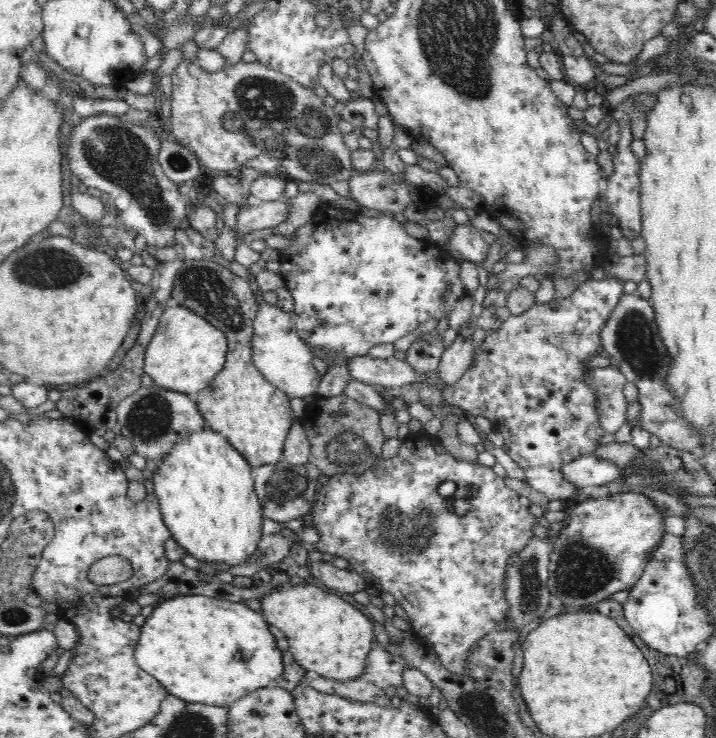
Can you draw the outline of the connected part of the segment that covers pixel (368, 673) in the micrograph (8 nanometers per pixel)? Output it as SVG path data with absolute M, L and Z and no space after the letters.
M376 647L368 654L368 664L364 674L358 680L348 680L348 682L339 682L338 680L330 680L318 676L314 680L303 680L301 685L315 688L318 692L324 694L338 695L344 699L360 702L360 703L376 703L384 708L400 706L404 701L407 701L407 690L402 683L406 662L403 656L392 655L386 652L384 648Z

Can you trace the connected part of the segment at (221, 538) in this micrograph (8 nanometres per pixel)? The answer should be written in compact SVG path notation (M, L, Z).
M206 424L201 431L180 439L169 455L160 460L152 480L162 518L172 538L194 558L206 564L224 562L231 567L242 564L257 549L264 518L254 486L253 469L224 434Z

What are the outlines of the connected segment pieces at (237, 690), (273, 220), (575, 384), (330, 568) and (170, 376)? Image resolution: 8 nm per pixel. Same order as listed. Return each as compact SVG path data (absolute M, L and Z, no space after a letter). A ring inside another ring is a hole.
M203 595L178 596L159 602L141 627L135 649L138 667L164 684L170 694L189 703L221 707L231 705L249 692L271 686L284 673L282 654L263 614L250 610L247 604Z
M286 198L268 201L254 202L246 208L241 208L237 214L237 231L240 234L250 234L266 228L274 228L282 222L286 222L289 214L289 204Z
M616 278L592 279L579 285L569 297L556 302L554 308L550 308L548 303L541 303L534 304L524 314L511 314L497 331L486 334L481 341L476 362L473 362L453 385L442 383L438 370L416 373L407 359L354 356L346 360L346 367L352 373L352 378L369 385L380 384L386 388L398 389L406 384L416 382L421 385L426 382L438 388L444 397L444 403L467 411L471 418L485 416L490 420L492 428L504 437L510 458L524 471L525 480L534 490L550 500L562 502L576 499L582 487L572 484L562 475L562 466L579 456L592 455L592 452L601 446L600 440L605 435L598 419L596 391L590 383L586 383L592 366L584 362L598 354L605 355L601 329L624 294L623 285L622 281Z
M310 549L308 552L308 569L310 569L312 576L318 578L328 589L333 588L349 595L366 590L367 584L364 577L349 568L334 567L331 560L325 557L325 561L323 561L321 556L313 549Z
M169 305L160 316L152 340L148 342L144 372L160 388L194 396L210 386L212 379L224 368L227 352L227 338L221 330L182 305Z

